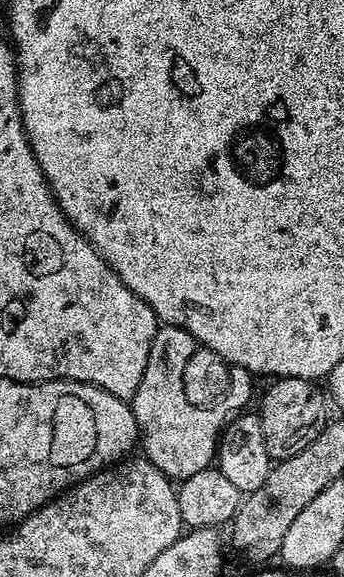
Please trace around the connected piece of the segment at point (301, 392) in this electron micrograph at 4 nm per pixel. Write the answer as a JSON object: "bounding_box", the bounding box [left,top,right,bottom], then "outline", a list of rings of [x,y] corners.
{"bounding_box":[260,378,328,460],"outline":[[[280,378],[271,381],[266,395],[262,398],[262,410],[260,417],[264,428],[264,444],[268,448],[271,459],[281,460],[288,456],[296,456],[320,436],[320,432],[326,427],[328,415],[328,398],[317,381],[309,378]]]}

